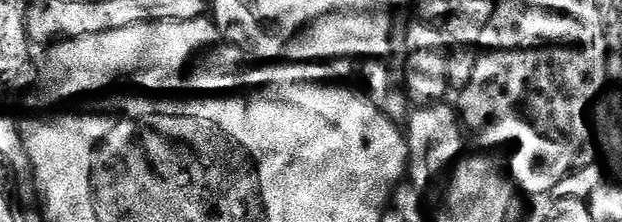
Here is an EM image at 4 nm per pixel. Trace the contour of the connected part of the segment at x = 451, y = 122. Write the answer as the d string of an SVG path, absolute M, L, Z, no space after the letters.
M435 103L415 108L408 119L409 125L410 129L405 130L406 150L410 156L408 181L413 188L425 191L432 188L442 176L445 178L463 156L464 126L457 108L450 103Z

